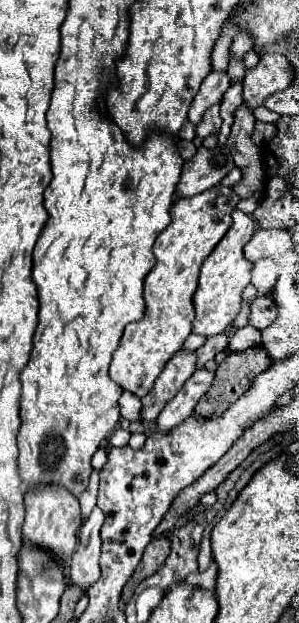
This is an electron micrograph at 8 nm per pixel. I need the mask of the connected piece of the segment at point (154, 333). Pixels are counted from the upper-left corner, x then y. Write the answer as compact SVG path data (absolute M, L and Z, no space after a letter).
M221 185L173 203L171 223L161 231L161 235L157 237L157 241L153 245L153 253L155 253L157 263L145 277L145 289L143 289L145 315L143 315L143 319L125 327L125 333L121 337L121 345L119 345L117 353L113 355L113 361L109 367L109 377L117 385L121 385L125 391L129 391L137 397L145 397L153 389L153 383L159 377L159 373L163 371L165 363L183 347L187 335L191 333L191 323L193 323L193 315L195 315L191 299L193 299L193 293L197 289L199 269L201 269L203 261L209 257L209 253L213 251L213 247L219 243L219 239L231 227L231 213L233 213L237 203L239 203L239 195L235 195L233 189L221 187Z

